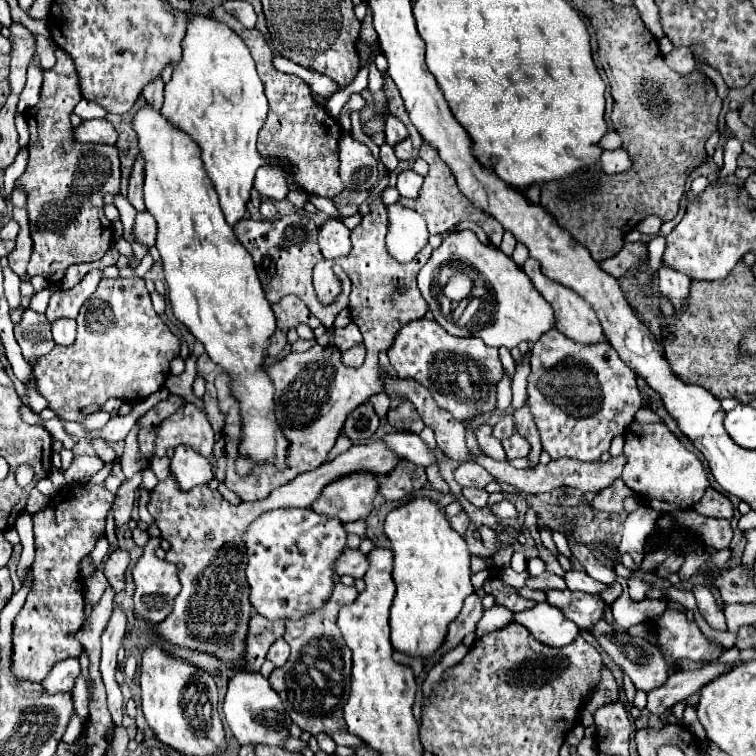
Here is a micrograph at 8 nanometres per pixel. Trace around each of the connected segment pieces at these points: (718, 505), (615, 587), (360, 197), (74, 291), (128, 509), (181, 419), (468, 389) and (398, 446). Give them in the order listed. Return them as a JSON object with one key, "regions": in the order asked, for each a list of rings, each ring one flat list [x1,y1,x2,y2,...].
{"regions":[[[708,487,708,491,704,493,704,497,694,505,694,509,700,515,706,517,716,517,716,519,732,519,734,517,734,507,730,503,730,499,722,493,718,493,716,489]],[[614,581,614,583,610,583,606,589,602,589,602,591,598,593,598,597,600,597,604,603,612,605,614,599,616,599,620,593,622,593,622,585,620,585,618,581]],[[346,189,346,191,342,191,342,193,334,199,334,203,336,203,336,207,340,209,342,217,350,217,350,215,356,215,358,205,360,205,366,197,368,197,368,191,350,191,350,189]],[[94,269,80,283,76,283,72,289,54,293,50,297,50,305,46,309,48,319,56,321,58,317,76,317,80,307,84,305,84,301,96,291,100,279,102,279,102,271]],[[136,473,132,479,124,481,122,487,118,489,116,493,116,501,112,505,112,511,114,511,114,519,116,519,116,525,122,525,122,523,128,523,130,517,132,517,132,507,134,507,134,499,136,499,136,489,140,487,142,483,142,473]],[[184,403,176,413,160,423,154,457,164,457,168,449,174,449,178,445,190,445,196,453,212,459,214,431,204,411,194,403]],[[424,317,400,329,388,357,402,379,416,379,432,393,440,409,450,411,460,421,492,413,496,407,496,385,504,377,504,369,498,349,486,347,476,337,452,337,436,321]],[[394,433,394,435,386,435,384,441,388,443,388,447,394,447,396,453,402,459,408,459,408,461,412,461,416,465,422,465,422,467,428,467,430,463,436,463,436,461,446,459,446,455,440,449,430,451,426,447,426,443,418,435,414,435,414,433]]]}

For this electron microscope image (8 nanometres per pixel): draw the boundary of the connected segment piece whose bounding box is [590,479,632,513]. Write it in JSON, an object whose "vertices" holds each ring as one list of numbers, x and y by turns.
{"vertices":[[616,479,616,481,612,483,612,487,600,491,600,493,592,499,590,507,596,509,596,511,618,513,618,511,624,511,622,503,624,503,624,499,626,499,628,495,632,495,632,491,628,491,628,487,624,487,624,483,622,483,620,479]]}

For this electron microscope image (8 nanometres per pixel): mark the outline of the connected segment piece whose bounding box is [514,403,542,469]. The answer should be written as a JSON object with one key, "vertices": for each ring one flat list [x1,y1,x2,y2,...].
{"vertices":[[528,403,514,413,514,423,516,423,516,431,518,431,524,439,528,439,528,443,530,443,530,453,528,453,526,459,530,461,530,469,534,469,534,467,538,465,542,447,540,447,538,427,532,423,532,415,530,415,530,411,528,411]]}

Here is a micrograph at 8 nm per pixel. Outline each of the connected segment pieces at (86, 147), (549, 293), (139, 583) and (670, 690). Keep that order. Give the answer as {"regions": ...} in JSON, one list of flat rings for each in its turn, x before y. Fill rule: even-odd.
{"regions":[[[56,51,56,65,48,71,44,71,44,81,40,89,40,101,28,109,28,125,30,125,30,143,28,153,30,161,20,177,20,185,24,185,28,193,28,217,30,217,30,237,32,237,32,257,28,263,28,275,42,275,50,279,50,283,60,283,64,271,68,265,74,263,90,263,98,261,110,247,112,247,112,223,104,215,104,195,106,193,120,193,120,159,118,159,118,147,116,145,94,145,94,143,76,143,74,141,74,127,70,121,70,115,76,107,76,103,82,99,76,69,72,67,72,59,64,55,64,51],[82,175,100,175,100,187,86,197,82,203,78,203,76,197,72,197,70,189,88,189,90,185,82,185]],[[528,259,524,263,524,273,530,277,530,281,534,283,534,287,538,289,538,293,552,305,554,313,556,313,556,329,562,331,564,335,568,335,570,339,576,339,578,343,600,343,600,341,606,341,602,335,602,327,600,327,600,321,596,317,596,313,592,311,592,307,588,307,588,303,578,295,574,293,572,289,568,287,562,287,560,283,556,281,550,281,542,271,540,271,540,265,536,265,534,259]],[[151,525,148,528,150,539,144,546,142,557,136,561,136,565,132,567,132,579,134,579,134,617,148,621,148,623,160,623,168,617,168,613,172,611,172,603,176,593,180,593,180,581,176,575,176,567,164,559,158,559,155,555,156,546,159,546,162,541,160,531,156,525]],[[712,663,694,671,674,671,668,677,668,683,648,693,646,709,654,715,662,715,678,701,684,701,690,695,698,693,704,685,714,681,718,675,728,673,732,667,734,667,732,663]]]}

